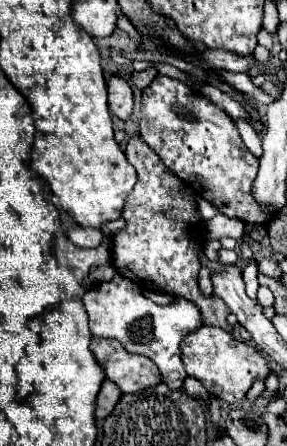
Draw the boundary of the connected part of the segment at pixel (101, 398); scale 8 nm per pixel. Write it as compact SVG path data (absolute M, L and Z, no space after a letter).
M105 380L101 386L101 392L97 396L97 410L95 410L95 416L99 422L111 414L111 408L119 402L119 396L121 396L119 388L115 384L111 384L111 380Z

